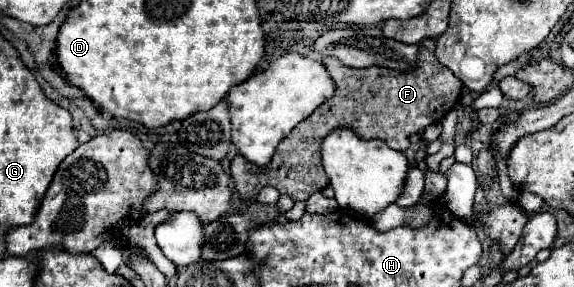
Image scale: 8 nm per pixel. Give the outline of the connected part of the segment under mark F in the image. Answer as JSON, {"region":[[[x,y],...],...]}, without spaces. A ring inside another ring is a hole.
{"region":[[[431,38],[421,42],[421,64],[405,74],[389,68],[339,72],[339,68],[335,68],[335,58],[325,58],[323,62],[337,84],[337,92],[279,142],[273,160],[261,168],[261,174],[269,180],[257,180],[255,164],[249,164],[243,156],[237,154],[233,158],[231,178],[243,198],[253,198],[263,186],[273,186],[281,194],[289,194],[293,200],[307,200],[313,192],[319,192],[329,184],[321,164],[321,142],[329,132],[337,128],[351,128],[363,140],[383,140],[393,150],[407,150],[409,134],[437,124],[459,102],[463,90],[463,82],[455,78],[449,68],[437,62],[435,40]]]}

